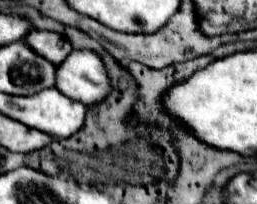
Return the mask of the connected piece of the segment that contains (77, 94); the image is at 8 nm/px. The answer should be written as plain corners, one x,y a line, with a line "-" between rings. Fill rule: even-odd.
73,50
57,68
55,88
71,100
91,106
99,104
111,92
105,66
91,50

